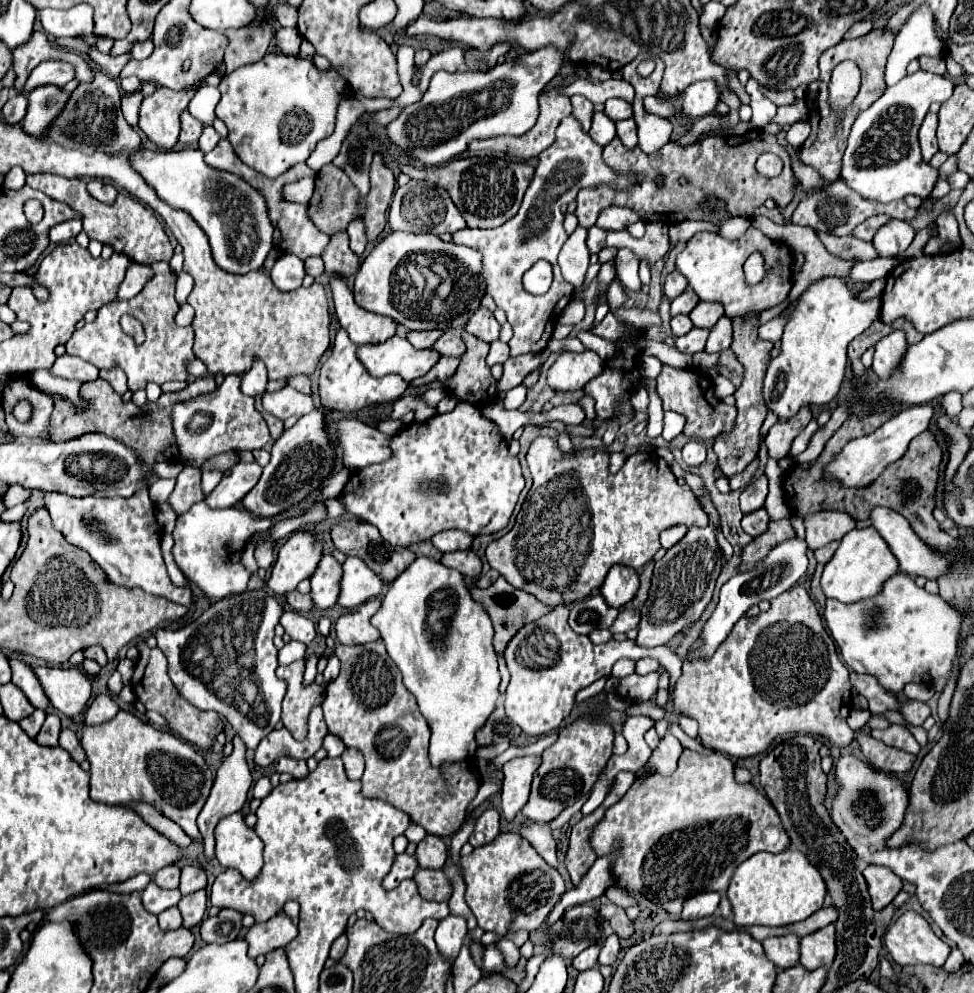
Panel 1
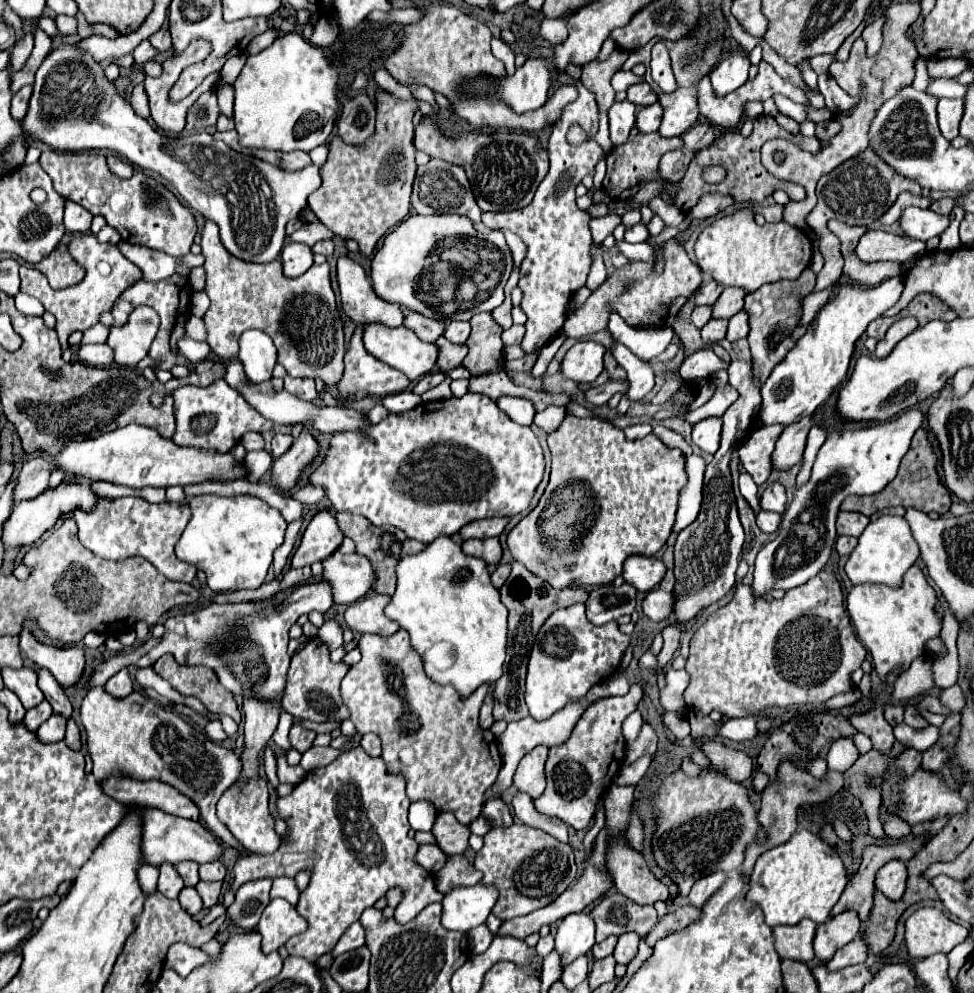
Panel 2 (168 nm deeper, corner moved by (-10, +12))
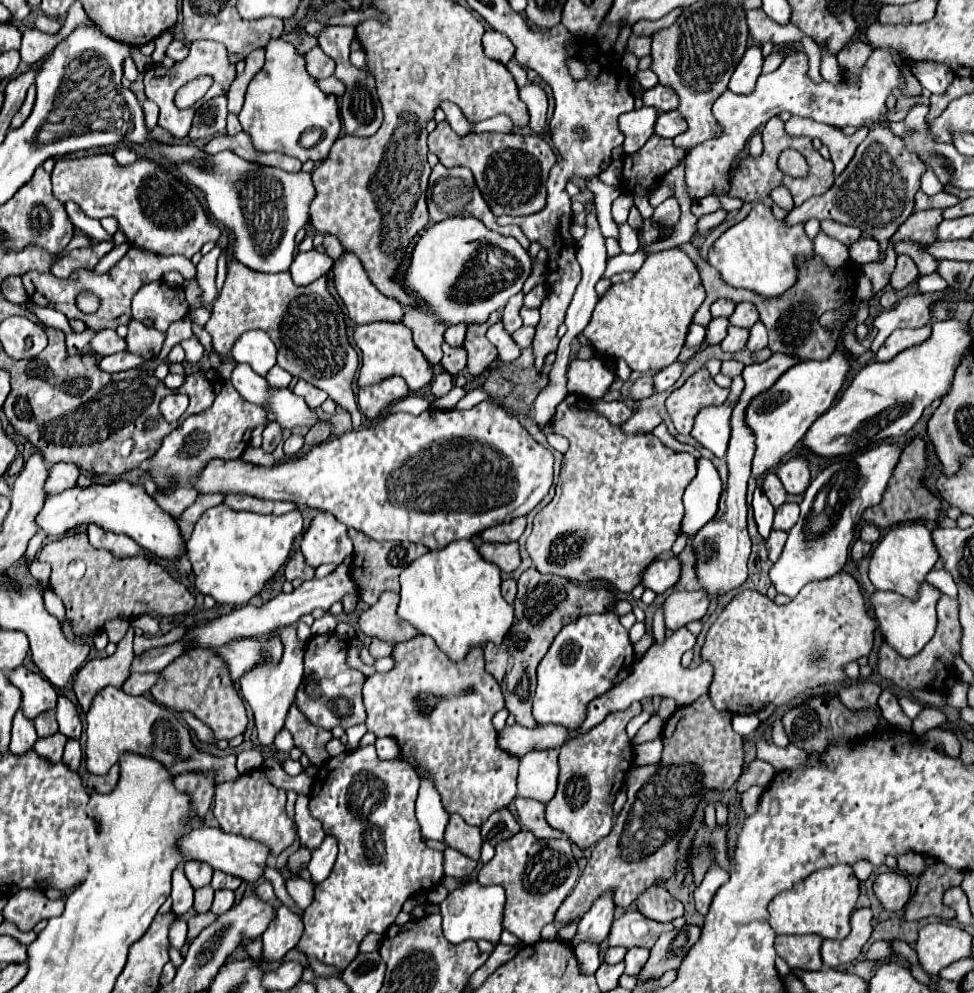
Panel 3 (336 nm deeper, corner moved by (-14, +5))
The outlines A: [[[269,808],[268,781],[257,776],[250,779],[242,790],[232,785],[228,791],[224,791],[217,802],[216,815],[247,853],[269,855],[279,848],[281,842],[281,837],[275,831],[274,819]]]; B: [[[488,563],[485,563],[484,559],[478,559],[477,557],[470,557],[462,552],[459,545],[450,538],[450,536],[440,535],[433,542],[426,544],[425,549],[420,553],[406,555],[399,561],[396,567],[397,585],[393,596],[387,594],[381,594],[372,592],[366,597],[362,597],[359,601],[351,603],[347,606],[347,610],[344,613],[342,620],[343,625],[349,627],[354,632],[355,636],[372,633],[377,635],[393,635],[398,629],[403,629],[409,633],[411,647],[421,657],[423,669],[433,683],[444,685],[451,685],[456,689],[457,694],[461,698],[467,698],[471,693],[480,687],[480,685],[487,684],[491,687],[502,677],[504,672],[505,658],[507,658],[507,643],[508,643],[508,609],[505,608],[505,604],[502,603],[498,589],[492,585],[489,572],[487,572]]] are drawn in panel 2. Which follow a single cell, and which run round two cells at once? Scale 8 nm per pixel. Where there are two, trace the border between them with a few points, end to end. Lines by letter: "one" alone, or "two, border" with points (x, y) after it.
A: one
B: two, border (391, 596), (383, 612), (394, 620), (400, 628)

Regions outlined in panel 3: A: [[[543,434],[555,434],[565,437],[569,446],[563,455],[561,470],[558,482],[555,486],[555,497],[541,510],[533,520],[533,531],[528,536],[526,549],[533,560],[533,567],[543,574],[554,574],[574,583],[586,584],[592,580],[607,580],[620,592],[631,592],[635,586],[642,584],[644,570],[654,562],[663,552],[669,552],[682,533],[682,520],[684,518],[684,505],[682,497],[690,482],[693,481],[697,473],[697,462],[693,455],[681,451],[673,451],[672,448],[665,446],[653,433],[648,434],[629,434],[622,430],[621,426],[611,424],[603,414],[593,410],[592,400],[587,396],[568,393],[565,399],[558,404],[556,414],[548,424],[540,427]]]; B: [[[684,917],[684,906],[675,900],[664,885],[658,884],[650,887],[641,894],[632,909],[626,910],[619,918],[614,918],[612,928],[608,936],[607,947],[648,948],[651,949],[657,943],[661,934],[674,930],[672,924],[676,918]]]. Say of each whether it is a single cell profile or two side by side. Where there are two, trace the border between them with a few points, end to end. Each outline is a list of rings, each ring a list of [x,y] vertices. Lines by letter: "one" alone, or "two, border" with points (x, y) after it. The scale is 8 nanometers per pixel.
A: one
B: two, border (634, 906), (650, 919), (671, 923)

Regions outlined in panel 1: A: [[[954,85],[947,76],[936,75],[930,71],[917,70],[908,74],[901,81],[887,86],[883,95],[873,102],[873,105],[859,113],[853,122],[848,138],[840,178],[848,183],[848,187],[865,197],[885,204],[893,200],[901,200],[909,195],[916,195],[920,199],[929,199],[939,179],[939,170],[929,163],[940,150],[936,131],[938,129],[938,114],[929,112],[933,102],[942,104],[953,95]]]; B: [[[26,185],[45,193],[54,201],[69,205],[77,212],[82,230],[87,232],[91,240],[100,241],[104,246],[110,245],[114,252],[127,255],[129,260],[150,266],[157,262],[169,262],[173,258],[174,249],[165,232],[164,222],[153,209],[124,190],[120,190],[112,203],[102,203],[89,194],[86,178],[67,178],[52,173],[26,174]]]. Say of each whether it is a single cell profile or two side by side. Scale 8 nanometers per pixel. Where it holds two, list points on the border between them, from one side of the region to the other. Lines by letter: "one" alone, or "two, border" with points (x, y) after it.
A: two, border (928, 111), (918, 130), (920, 150), (923, 158), (928, 162)
B: one

